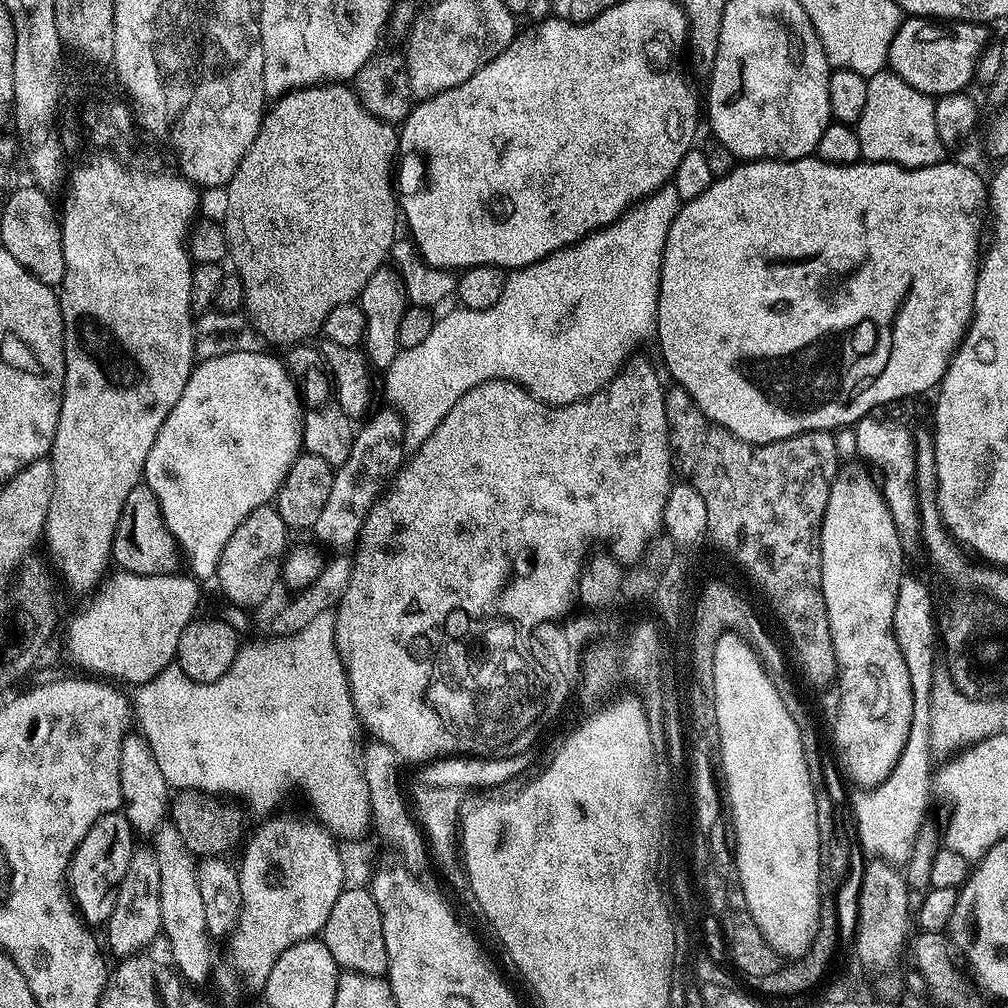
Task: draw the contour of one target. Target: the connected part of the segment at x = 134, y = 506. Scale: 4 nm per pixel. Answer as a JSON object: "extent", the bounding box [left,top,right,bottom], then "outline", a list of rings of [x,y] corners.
{"extent":[112,486,181,576],"outline":[[[137,486],[130,490],[122,506],[122,518],[118,518],[116,537],[112,543],[112,564],[119,571],[133,572],[143,576],[167,576],[177,571],[176,563],[181,563],[176,539],[170,534],[158,506],[158,498],[147,486]]]}

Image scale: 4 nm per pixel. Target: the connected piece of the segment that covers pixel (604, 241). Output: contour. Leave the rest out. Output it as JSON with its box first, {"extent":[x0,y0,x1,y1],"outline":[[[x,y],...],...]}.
{"extent":[383,183,680,450],"outline":[[[667,183],[654,194],[650,194],[645,200],[638,204],[633,204],[623,216],[617,218],[612,224],[607,224],[605,228],[600,228],[596,232],[591,232],[589,236],[579,240],[577,244],[571,244],[569,248],[558,250],[538,262],[534,262],[525,268],[517,268],[507,273],[504,289],[494,302],[494,306],[474,310],[463,306],[457,307],[457,312],[448,312],[444,317],[437,319],[432,325],[430,335],[418,346],[413,348],[401,348],[397,352],[394,362],[383,373],[384,392],[389,396],[391,403],[395,405],[401,416],[404,418],[404,446],[405,449],[415,450],[423,446],[426,438],[434,434],[436,427],[443,422],[446,414],[464,394],[474,390],[476,386],[487,380],[512,380],[516,384],[521,384],[531,396],[537,396],[545,404],[559,406],[562,404],[573,404],[579,400],[584,400],[588,396],[594,395],[599,388],[611,382],[616,377],[617,372],[624,367],[626,361],[633,355],[636,343],[643,336],[651,337],[656,327],[656,307],[660,297],[660,271],[664,261],[664,247],[666,238],[670,234],[670,226],[674,218],[680,213],[680,195],[674,190],[672,183]]]}

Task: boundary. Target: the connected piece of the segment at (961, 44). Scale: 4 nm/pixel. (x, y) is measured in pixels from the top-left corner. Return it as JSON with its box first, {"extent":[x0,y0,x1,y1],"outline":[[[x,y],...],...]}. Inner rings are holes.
{"extent":[888,14,990,98],"outline":[[[916,14],[905,19],[900,29],[894,34],[894,42],[890,42],[890,54],[888,55],[888,68],[895,72],[902,82],[914,86],[914,90],[925,92],[933,98],[951,98],[956,93],[963,93],[973,83],[973,76],[977,62],[983,50],[990,43],[990,37],[983,23],[980,22],[937,22],[932,18],[925,18]]]}

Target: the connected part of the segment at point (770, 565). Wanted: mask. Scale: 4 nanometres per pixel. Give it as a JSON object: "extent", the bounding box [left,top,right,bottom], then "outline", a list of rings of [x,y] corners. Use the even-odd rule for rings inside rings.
{"extent":[664,386,841,688],"outline":[[[672,386],[664,393],[664,405],[666,406],[666,422],[668,423],[668,444],[672,447],[672,463],[675,471],[680,472],[687,483],[702,494],[702,502],[706,504],[706,518],[708,519],[708,536],[716,539],[716,544],[724,552],[729,552],[746,571],[752,575],[752,580],[764,591],[766,599],[772,603],[772,608],[776,611],[778,619],[784,623],[784,628],[788,631],[788,636],[792,639],[792,644],[796,647],[796,652],[800,655],[800,668],[804,671],[804,676],[816,688],[824,688],[828,683],[837,679],[836,675],[836,654],[834,652],[834,642],[830,622],[828,621],[828,607],[824,601],[822,592],[822,554],[820,553],[820,531],[826,514],[827,502],[830,498],[832,483],[836,481],[838,473],[841,471],[840,448],[836,445],[835,435],[832,432],[803,432],[797,436],[791,436],[785,440],[775,440],[769,444],[747,444],[740,440],[730,430],[726,430],[722,425],[716,424],[690,398],[690,394],[682,387]]]}

